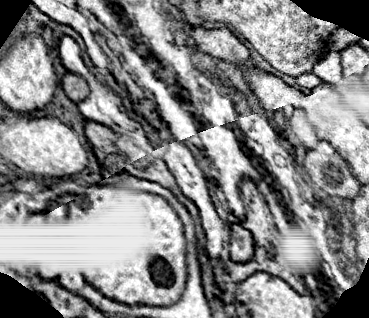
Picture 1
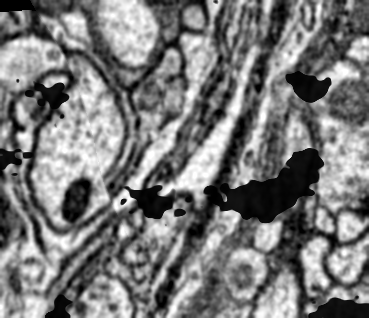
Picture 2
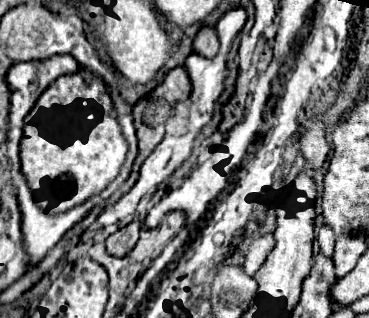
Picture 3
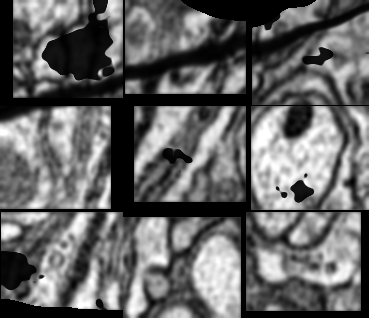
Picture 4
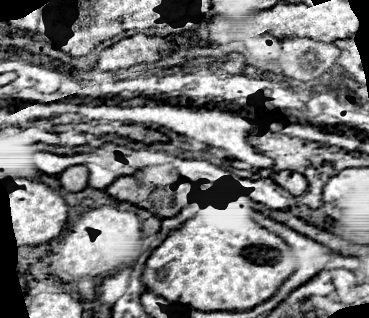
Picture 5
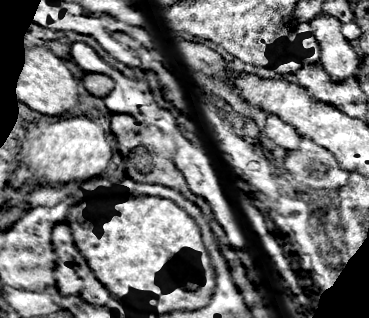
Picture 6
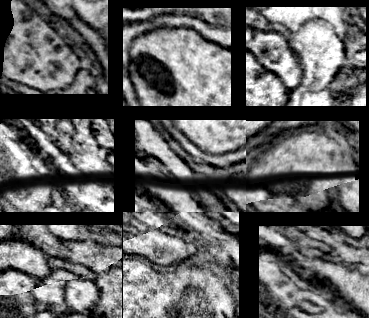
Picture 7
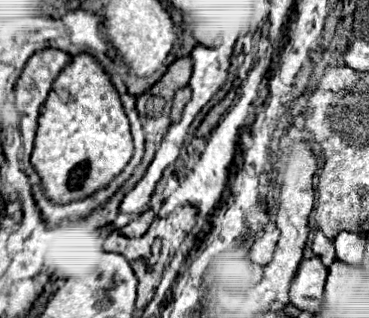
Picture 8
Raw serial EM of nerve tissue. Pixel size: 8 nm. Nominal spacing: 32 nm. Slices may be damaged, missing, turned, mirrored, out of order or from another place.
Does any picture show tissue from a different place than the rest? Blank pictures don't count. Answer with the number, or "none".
none

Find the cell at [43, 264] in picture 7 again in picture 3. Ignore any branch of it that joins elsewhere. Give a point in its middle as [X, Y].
[316, 308]

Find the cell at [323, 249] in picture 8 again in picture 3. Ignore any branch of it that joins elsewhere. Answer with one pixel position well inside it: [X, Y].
[326, 237]

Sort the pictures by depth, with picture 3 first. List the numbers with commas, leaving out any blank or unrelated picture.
3, 1, 6, 5, 2, 7, 4, 8

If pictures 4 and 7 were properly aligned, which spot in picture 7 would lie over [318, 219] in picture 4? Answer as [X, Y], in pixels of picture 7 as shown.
[285, 57]

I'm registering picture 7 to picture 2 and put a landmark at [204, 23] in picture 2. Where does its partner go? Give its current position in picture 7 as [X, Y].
[302, 205]

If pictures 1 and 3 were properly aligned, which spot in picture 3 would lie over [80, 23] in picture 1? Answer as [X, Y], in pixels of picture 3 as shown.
[263, 18]

